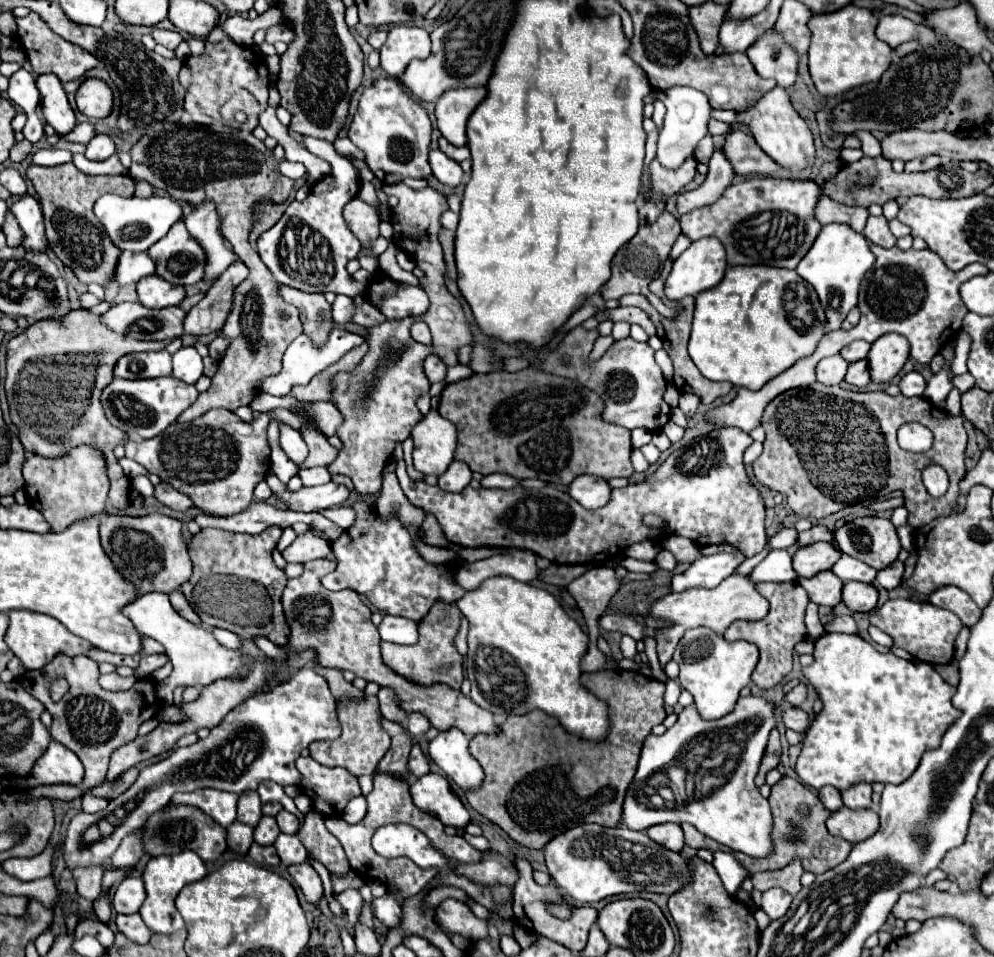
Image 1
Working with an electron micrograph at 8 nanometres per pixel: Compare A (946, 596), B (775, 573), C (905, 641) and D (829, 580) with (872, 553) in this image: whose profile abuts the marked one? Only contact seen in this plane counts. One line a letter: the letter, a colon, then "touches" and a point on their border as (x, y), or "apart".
A: apart
B: apart
C: apart
D: apart

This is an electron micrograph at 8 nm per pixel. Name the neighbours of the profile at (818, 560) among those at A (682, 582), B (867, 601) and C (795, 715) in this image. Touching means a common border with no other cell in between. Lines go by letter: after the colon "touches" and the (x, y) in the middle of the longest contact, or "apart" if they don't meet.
A: apart
B: apart
C: apart

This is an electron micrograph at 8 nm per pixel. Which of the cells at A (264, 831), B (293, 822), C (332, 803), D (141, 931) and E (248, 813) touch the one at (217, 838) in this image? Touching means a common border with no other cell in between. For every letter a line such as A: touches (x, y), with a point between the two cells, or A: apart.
A: apart
B: apart
C: apart
D: apart
E: apart

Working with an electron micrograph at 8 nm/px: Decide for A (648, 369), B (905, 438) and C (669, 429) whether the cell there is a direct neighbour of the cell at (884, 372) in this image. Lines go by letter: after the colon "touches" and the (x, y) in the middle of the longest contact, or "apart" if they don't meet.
A: apart
B: apart
C: apart

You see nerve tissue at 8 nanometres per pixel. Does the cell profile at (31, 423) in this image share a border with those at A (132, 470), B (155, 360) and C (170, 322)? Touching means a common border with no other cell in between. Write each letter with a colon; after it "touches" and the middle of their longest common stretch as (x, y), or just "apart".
A: touches (123, 470)
B: touches (131, 352)
C: touches (127, 336)

